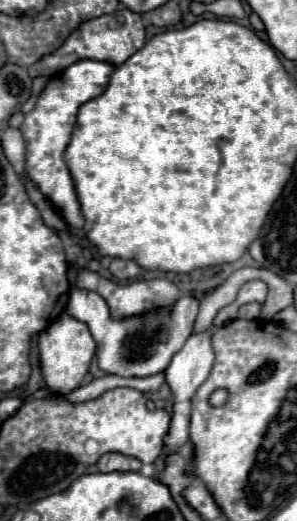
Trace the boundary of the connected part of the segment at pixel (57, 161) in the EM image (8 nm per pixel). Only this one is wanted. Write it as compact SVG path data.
M79 60L71 64L67 70L63 70L59 76L53 76L45 84L35 108L25 114L25 120L19 128L25 138L25 170L29 178L39 186L39 190L59 210L59 214L71 228L83 228L83 214L77 202L73 180L63 160L63 152L71 140L73 124L77 122L77 108L85 104L85 100L91 100L93 96L99 96L105 90L111 72L113 66L109 62Z

